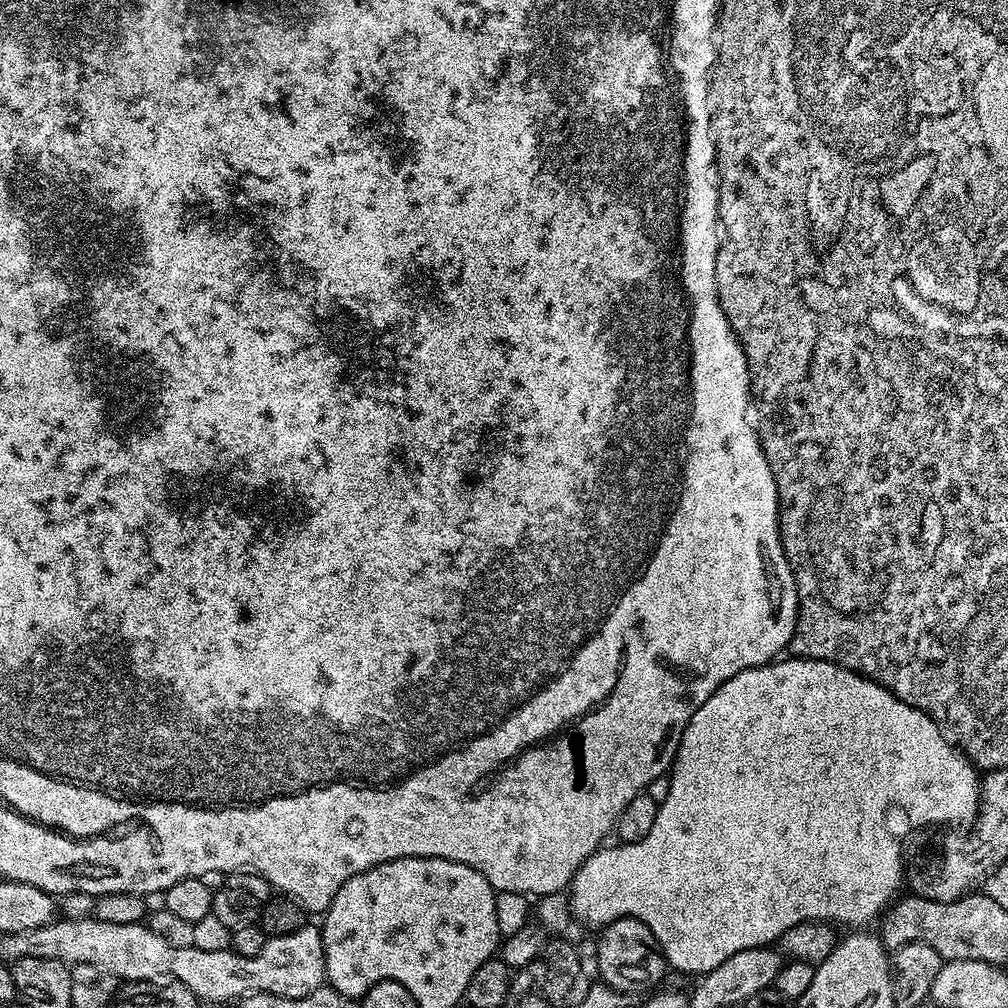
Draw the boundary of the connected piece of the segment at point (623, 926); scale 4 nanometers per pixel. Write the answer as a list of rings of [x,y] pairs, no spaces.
[[[623,916],[599,929],[598,939],[599,979],[625,994],[633,994],[639,988],[651,989],[666,973],[666,961],[660,944],[654,938],[650,926],[632,916]]]

